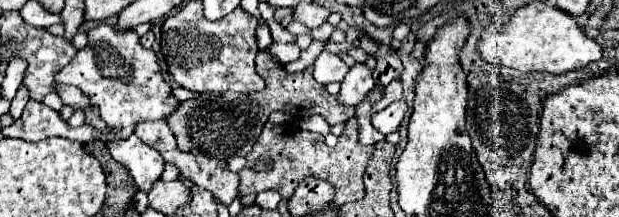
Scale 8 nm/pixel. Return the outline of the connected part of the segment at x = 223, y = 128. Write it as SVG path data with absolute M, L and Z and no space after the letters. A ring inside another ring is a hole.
M260 51L256 57L258 75L264 79L266 87L260 93L202 93L196 99L178 103L176 111L168 115L168 125L178 139L178 147L188 153L202 153L206 157L228 161L234 155L246 157L256 137L262 133L264 123L268 121L270 113L282 111L292 117L310 117L310 115L322 115L330 125L344 123L350 119L356 111L356 107L344 107L338 103L336 95L330 95L324 85L316 83L312 77L312 67L300 71L300 73L288 73L282 65L278 65L268 51Z

